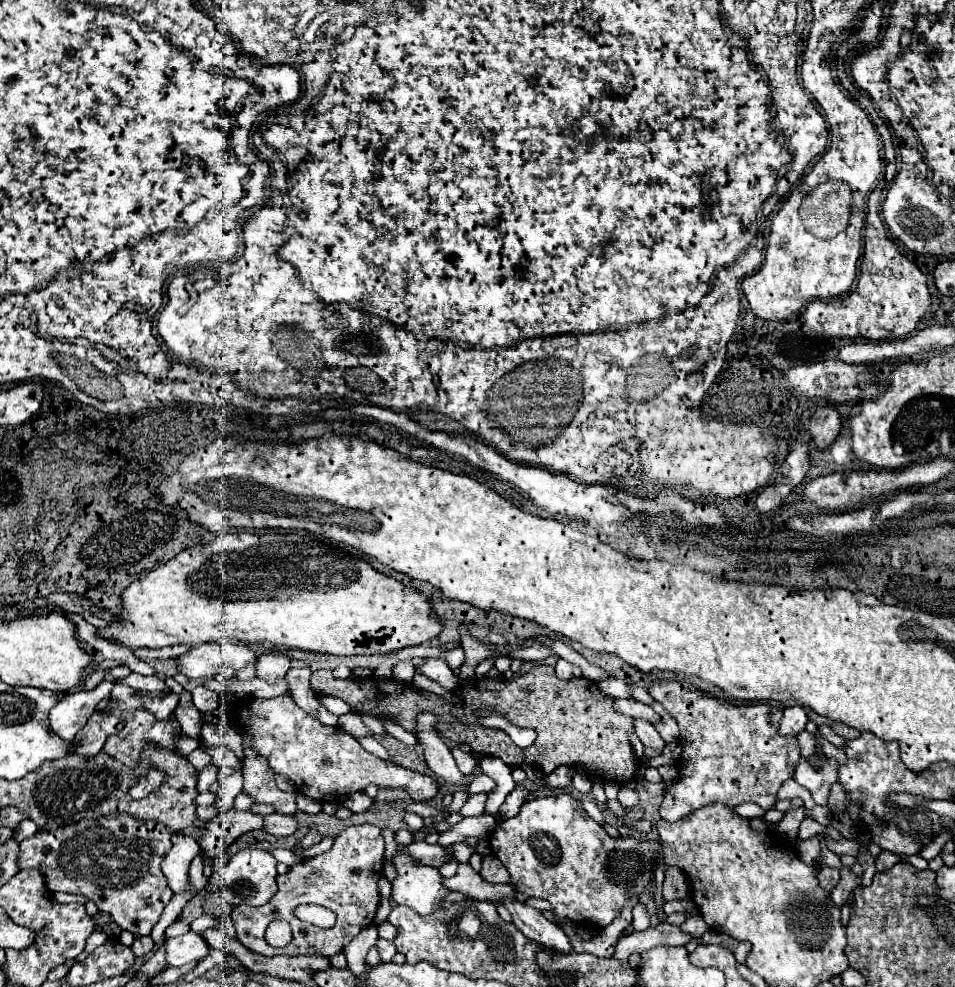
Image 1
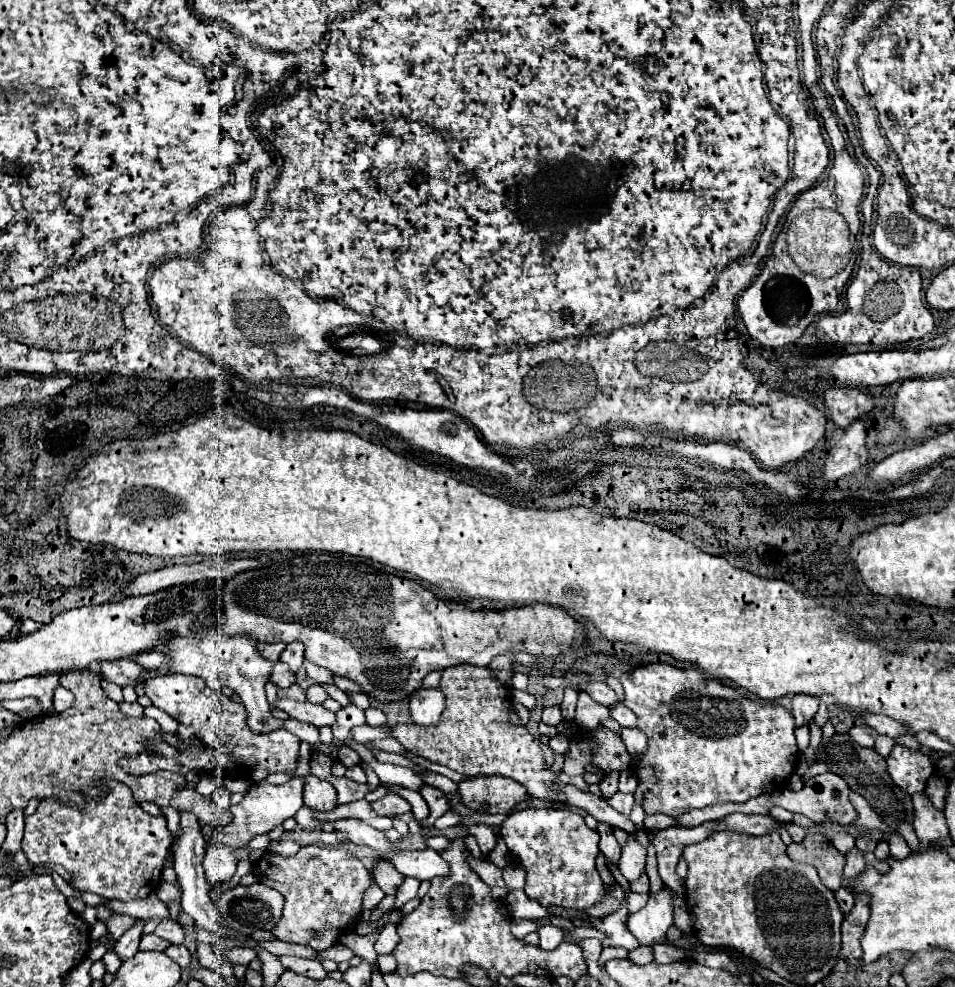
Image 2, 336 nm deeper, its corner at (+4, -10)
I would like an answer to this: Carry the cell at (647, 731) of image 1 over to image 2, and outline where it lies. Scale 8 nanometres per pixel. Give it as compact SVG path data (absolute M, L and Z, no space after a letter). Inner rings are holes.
M616 704L616 706L610 710L610 716L612 716L622 728L634 728L634 726L636 726L636 714L630 712L624 704Z

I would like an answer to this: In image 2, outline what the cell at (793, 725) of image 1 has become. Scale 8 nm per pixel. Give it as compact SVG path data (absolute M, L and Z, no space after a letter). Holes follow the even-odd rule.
M794 696L794 700L792 700L792 716L794 716L796 728L806 726L812 720L812 716L818 710L818 702L820 700L814 698L814 696Z

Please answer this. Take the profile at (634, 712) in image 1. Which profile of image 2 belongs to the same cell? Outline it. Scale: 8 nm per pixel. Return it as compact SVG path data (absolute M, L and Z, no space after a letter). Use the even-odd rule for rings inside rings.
M600 680L588 682L588 684L586 684L586 692L592 696L592 700L596 700L598 704L608 706L608 708L616 706L616 702L618 702L616 692L614 692L612 688L608 688L608 686L606 686L604 682L600 682Z

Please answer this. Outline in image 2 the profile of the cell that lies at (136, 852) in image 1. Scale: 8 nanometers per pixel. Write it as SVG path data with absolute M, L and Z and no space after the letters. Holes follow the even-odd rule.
M116 780L106 782L110 792L98 802L88 804L86 810L76 810L72 806L62 806L56 798L44 800L32 816L26 818L26 830L22 838L22 850L32 866L56 864L62 866L70 874L70 884L84 892L94 892L106 900L142 900L156 892L164 858L168 856L168 848L172 842L172 834L166 828L166 818L156 818L146 814L132 796L132 790L126 784Z

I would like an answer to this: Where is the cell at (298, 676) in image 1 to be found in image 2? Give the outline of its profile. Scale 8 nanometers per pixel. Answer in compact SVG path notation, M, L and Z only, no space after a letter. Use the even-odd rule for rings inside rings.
M290 642L286 650L280 654L280 660L290 666L290 670L296 674L304 662L304 646L300 642Z

